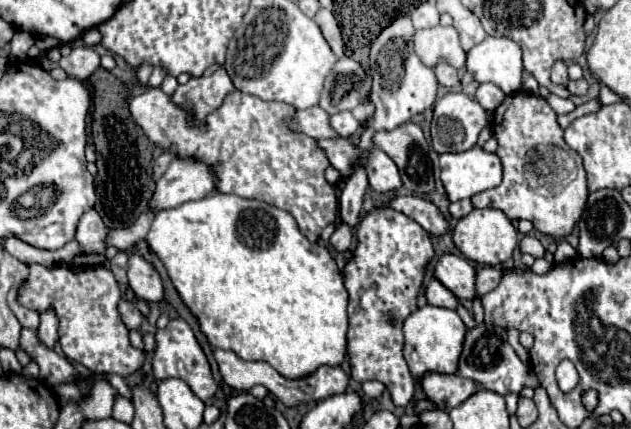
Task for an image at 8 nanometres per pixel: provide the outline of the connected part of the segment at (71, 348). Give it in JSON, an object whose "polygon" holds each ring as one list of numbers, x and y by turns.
{"polygon":[[31,264,27,280,17,292,17,300,29,310,35,310,39,314,43,314,47,310,55,310,55,316,59,320,59,344,67,358,83,364,85,368,89,368,95,374,119,374,125,378,125,376,131,376,133,372,141,370,143,352,129,344,129,330,123,324,119,308,117,308,121,298,123,298,121,288,119,288,117,280,113,278,113,272,107,266,73,270,69,266,47,268,41,264]]}

